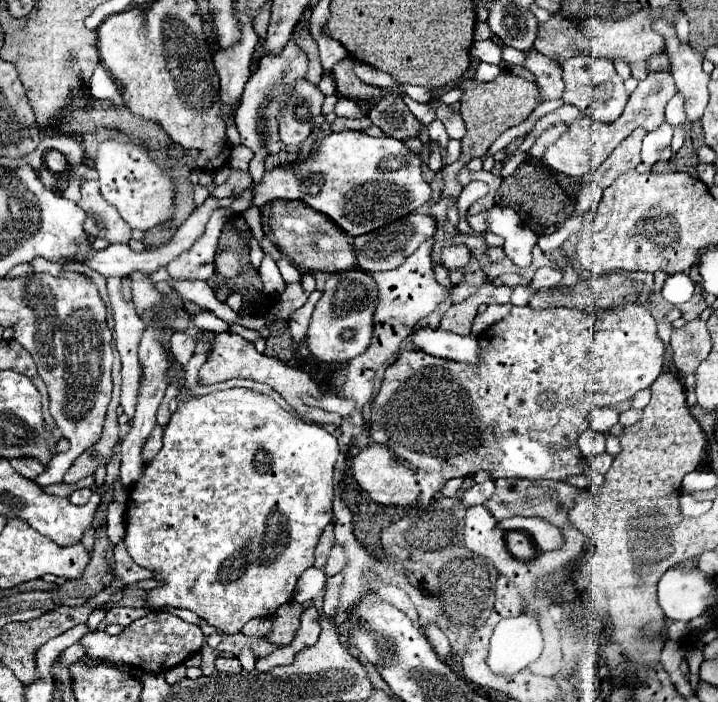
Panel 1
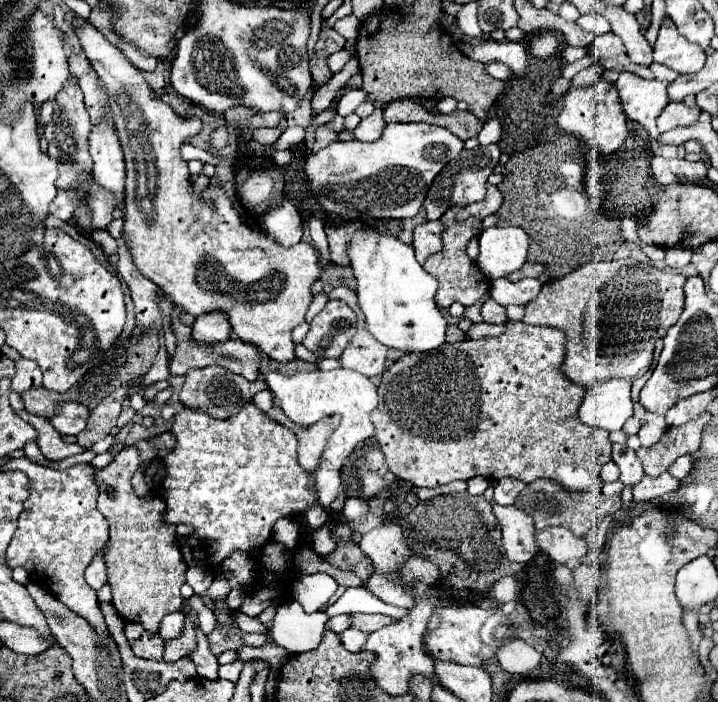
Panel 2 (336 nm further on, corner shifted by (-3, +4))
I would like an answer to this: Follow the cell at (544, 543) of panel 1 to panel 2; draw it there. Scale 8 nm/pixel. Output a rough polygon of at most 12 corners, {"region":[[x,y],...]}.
{"region":[[562,526],[538,530],[536,542],[558,564],[576,564],[586,540]]}

